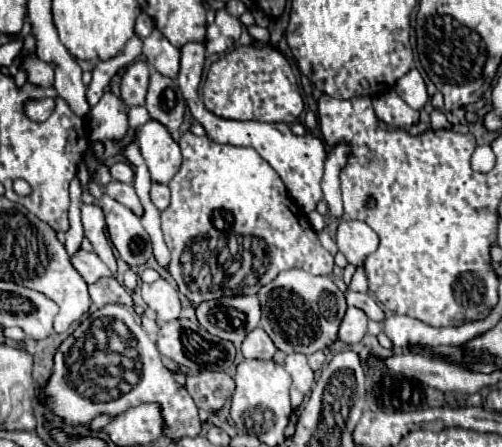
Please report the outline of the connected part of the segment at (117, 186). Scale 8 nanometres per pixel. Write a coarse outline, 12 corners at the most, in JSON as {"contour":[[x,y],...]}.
{"contour":[[112,180],[106,194],[130,208],[136,216],[144,208],[132,184]]}

